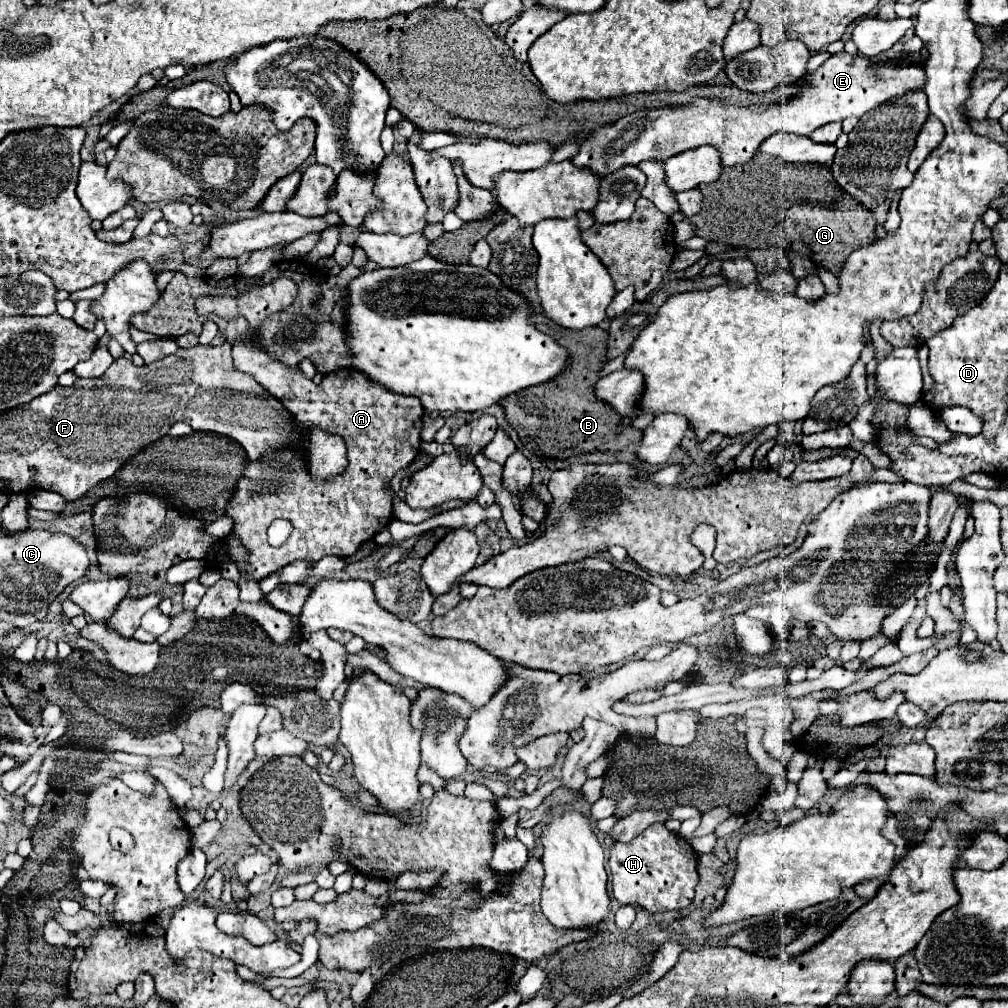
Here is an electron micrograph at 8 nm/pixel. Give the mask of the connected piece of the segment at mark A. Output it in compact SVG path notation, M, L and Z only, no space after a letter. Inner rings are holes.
M243 350L243 360L233 360L233 366L239 372L251 374L271 396L275 396L283 404L283 408L287 408L287 412L291 414L293 424L301 426L297 428L301 434L305 434L307 428L319 426L325 432L341 436L347 444L347 468L337 478L311 480L309 470L301 460L303 452L299 448L291 450L291 446L287 446L285 450L267 452L265 456L259 458L259 462L249 462L245 466L245 472L237 482L235 494L225 508L225 516L233 518L231 536L235 536L245 546L249 556L247 560L249 566L247 568L237 566L237 570L249 580L263 580L269 574L281 570L283 566L293 564L295 560L317 562L323 556L347 558L355 554L355 550L367 540L371 540L383 526L387 526L393 516L393 500L385 492L385 488L395 476L395 472L409 466L419 454L421 448L419 432L425 414L423 406L419 404L419 400L415 400L415 396L395 396L391 392L385 392L385 388L377 388L377 384L371 384L367 376L363 376L353 368L341 370L341 374L339 372L327 374L323 376L323 382L317 386L313 384L313 380L307 380L301 370L291 372L287 366L279 364L279 360L271 360L271 356L267 356L263 350ZM277 518L289 520L293 524L293 532L289 534L285 544L273 548L267 542L267 528Z

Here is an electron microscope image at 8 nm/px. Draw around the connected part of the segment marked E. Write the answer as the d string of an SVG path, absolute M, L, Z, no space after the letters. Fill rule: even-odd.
M841 50L833 54L817 72L807 74L803 78L803 84L799 88L799 94L785 102L785 104L773 104L773 106L727 106L719 104L719 100L709 100L709 98L695 98L693 104L679 106L679 108L659 108L659 112L635 112L635 116L625 116L623 120L617 120L615 124L609 124L607 128L599 128L591 140L585 140L579 148L579 152L571 158L571 162L577 168L589 168L593 174L607 176L623 166L639 166L645 160L667 160L679 152L699 148L699 146L715 146L721 154L721 164L723 166L737 166L747 162L753 154L759 152L759 144L771 136L773 132L785 130L793 134L803 134L809 136L813 130L817 130L823 124L829 122L841 122L849 116L863 116L865 112L877 108L889 98L903 96L909 90L921 90L925 84L925 70L921 66L899 66L899 64L889 64L889 66L877 66L871 64L863 56L849 54Z

